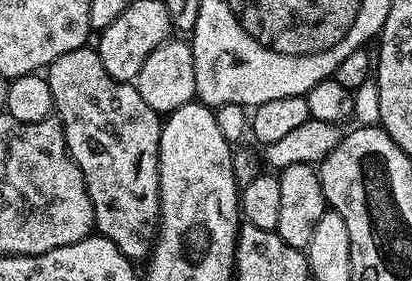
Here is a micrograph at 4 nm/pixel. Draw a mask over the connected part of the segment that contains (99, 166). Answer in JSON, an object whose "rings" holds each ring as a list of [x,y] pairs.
{"rings":[[[84,45],[69,53],[61,53],[57,61],[46,68],[45,78],[49,93],[53,93],[54,114],[63,126],[67,152],[79,166],[95,214],[95,231],[105,236],[125,257],[132,261],[146,260],[152,254],[160,229],[159,200],[159,138],[160,112],[149,109],[141,93],[131,83],[122,83],[105,69],[98,50]]]}

